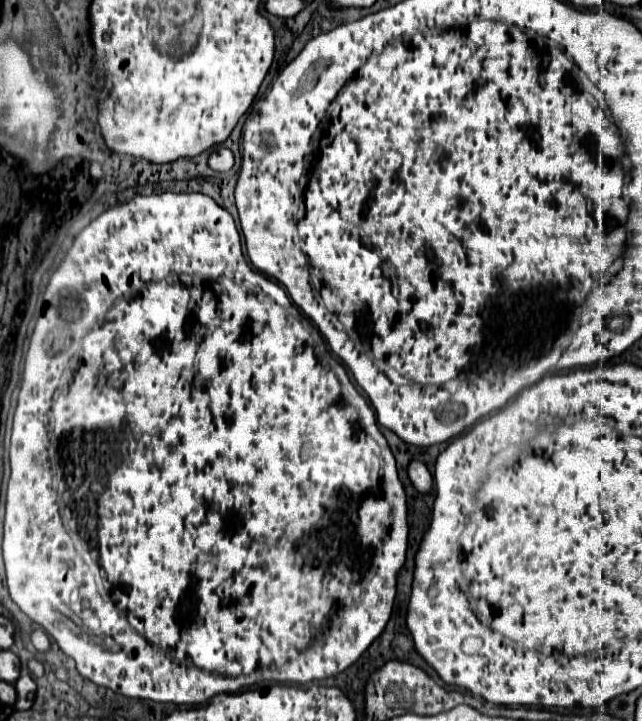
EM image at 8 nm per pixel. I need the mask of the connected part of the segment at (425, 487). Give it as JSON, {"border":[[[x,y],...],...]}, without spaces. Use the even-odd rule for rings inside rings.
{"border":[[[412,460],[412,462],[408,464],[408,478],[410,478],[410,482],[416,486],[418,492],[430,492],[430,490],[432,490],[432,484],[434,484],[432,474],[428,472],[428,468],[426,468],[422,462]]]}

